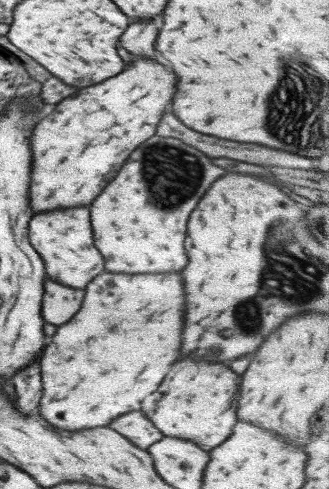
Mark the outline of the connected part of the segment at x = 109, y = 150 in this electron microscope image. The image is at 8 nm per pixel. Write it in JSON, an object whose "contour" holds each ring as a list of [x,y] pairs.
{"contour":[[[131,60],[121,74],[103,80],[103,84],[81,88],[79,92],[63,98],[53,112],[39,118],[33,127],[29,143],[33,174],[30,172],[28,193],[33,215],[53,208],[87,206],[97,196],[97,192],[115,176],[117,168],[121,168],[129,152],[155,134],[155,126],[173,94],[175,72],[153,60]]]}

